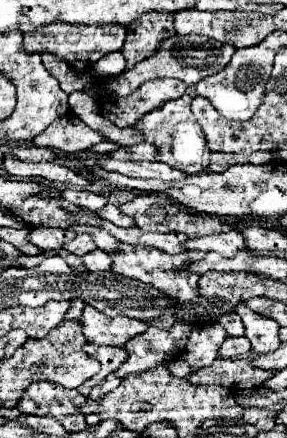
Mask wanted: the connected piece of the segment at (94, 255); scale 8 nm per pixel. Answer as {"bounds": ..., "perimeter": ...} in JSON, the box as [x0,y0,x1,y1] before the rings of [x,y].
{"bounds":[82,250,112,272],"perimeter":[[[94,250],[94,252],[88,252],[86,256],[82,256],[82,262],[88,272],[104,272],[104,270],[110,270],[112,256],[108,256],[108,252],[104,252],[104,250]]]}

